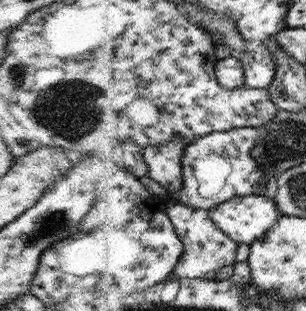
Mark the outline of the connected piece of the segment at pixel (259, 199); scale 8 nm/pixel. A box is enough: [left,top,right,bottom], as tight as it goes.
[210,194,284,245]

